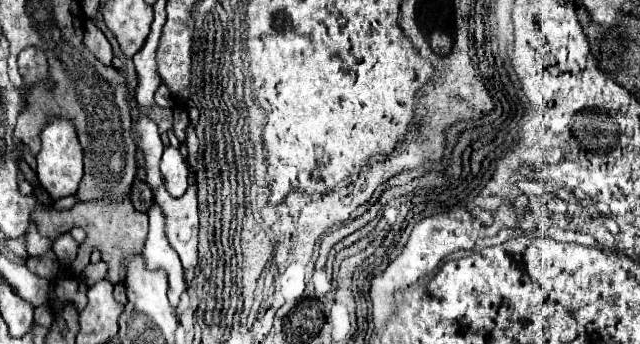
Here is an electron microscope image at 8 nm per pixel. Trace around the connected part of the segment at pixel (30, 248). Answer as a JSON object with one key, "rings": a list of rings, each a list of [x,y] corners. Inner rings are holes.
{"rings":[[[33,223],[27,229],[27,241],[25,243],[27,243],[27,253],[29,255],[45,255],[45,253],[49,253],[53,249],[53,241],[39,235],[39,231],[37,231],[37,227]]]}

